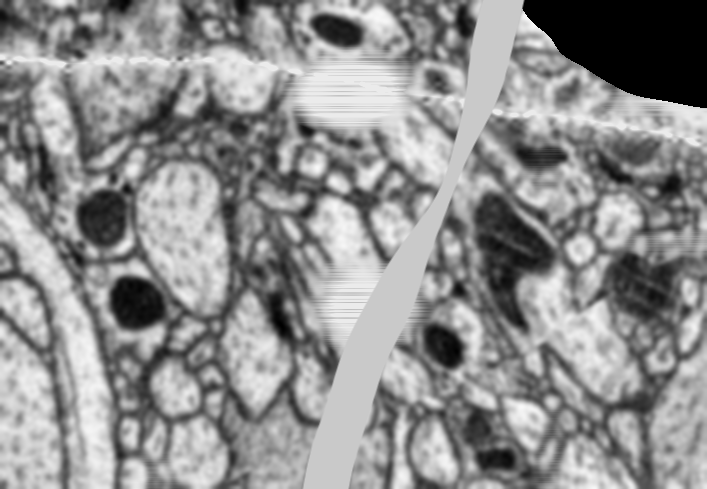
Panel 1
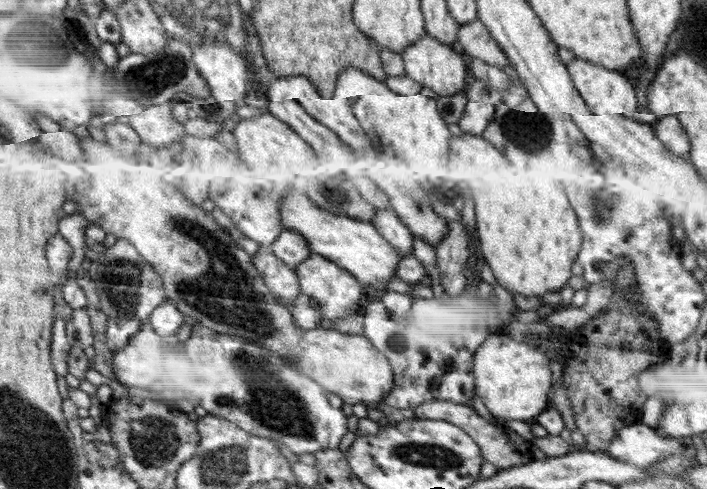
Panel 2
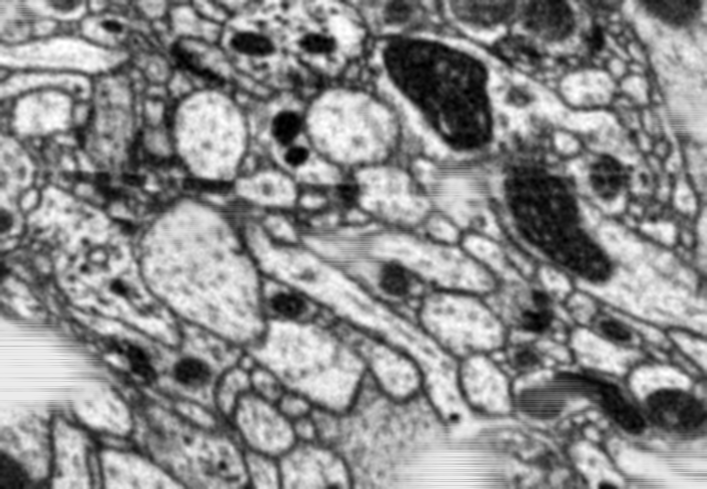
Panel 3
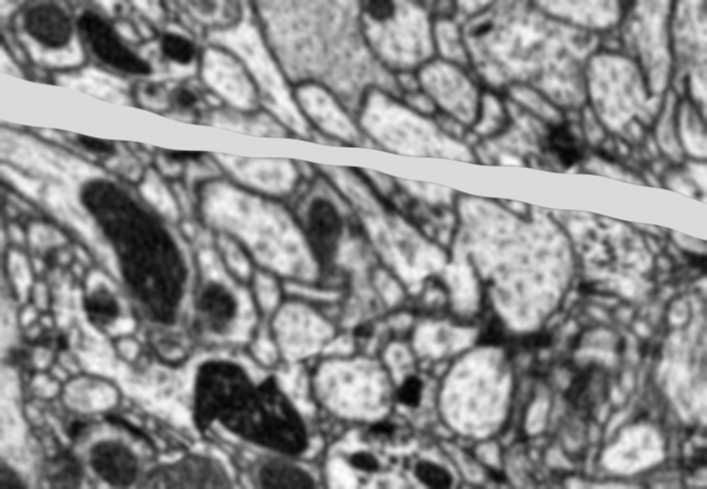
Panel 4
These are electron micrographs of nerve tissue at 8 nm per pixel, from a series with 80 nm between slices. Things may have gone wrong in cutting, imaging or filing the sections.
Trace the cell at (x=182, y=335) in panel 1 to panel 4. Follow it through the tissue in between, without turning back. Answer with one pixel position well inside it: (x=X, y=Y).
(x=493, y=118)

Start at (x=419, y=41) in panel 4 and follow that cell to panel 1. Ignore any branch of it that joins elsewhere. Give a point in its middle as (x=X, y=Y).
(x=197, y=452)

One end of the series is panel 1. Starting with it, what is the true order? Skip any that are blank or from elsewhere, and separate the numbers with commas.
1, 2, 3, 4

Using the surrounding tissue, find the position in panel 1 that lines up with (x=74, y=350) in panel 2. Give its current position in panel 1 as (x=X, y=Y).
(x=685, y=247)

